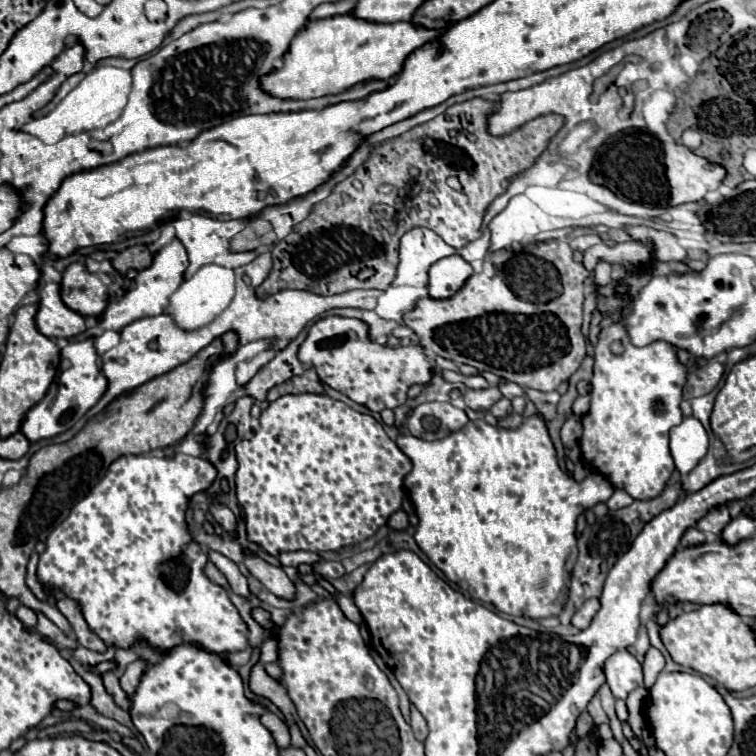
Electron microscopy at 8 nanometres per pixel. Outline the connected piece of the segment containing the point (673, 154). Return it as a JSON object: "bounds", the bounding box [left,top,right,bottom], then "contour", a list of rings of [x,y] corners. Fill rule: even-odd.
{"bounds":[663,141,727,205],"contour":[[[675,141],[663,143],[663,167],[667,167],[667,175],[663,175],[663,179],[667,179],[667,187],[671,187],[671,199],[667,199],[667,203],[671,205],[701,201],[709,191],[715,191],[727,175],[727,171],[721,165],[695,155],[691,149]]]}

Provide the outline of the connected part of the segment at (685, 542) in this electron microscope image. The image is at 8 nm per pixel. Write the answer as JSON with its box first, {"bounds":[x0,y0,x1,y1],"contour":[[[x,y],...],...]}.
{"bounds":[681,527,705,547],"contour":[[[691,527],[691,529],[685,531],[685,535],[683,535],[683,539],[681,539],[681,545],[683,545],[683,547],[691,547],[691,545],[699,545],[699,543],[703,543],[703,541],[705,541],[705,535],[703,535],[697,527]]]}

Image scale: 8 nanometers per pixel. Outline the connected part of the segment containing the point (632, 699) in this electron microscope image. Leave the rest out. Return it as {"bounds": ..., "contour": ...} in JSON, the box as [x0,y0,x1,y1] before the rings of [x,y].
{"bounds":[627,687,647,741],"contour":[[[637,687],[635,691],[631,691],[631,695],[627,697],[627,707],[629,707],[629,723],[633,733],[642,741],[643,737],[643,699],[647,699],[647,689],[645,687]]]}

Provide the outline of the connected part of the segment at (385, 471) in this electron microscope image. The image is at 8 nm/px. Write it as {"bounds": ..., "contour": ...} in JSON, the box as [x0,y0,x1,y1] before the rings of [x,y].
{"bounds":[235,393,411,557],"contour":[[[301,393],[301,395],[283,395],[277,401],[269,403],[269,407],[261,413],[261,427],[259,431],[255,431],[255,435],[247,441],[241,441],[239,445],[235,445],[235,453],[237,453],[237,473],[235,473],[235,493],[239,499],[239,505],[245,513],[245,527],[247,527],[247,539],[257,543],[263,551],[267,551],[273,557],[279,557],[279,553],[283,551],[313,551],[313,553],[321,553],[321,551],[339,551],[343,547],[351,547],[357,545],[361,541],[365,541],[367,537],[375,535],[375,531],[387,523],[387,519],[391,517],[391,513],[395,513],[399,507],[402,507],[404,489],[403,482],[405,475],[411,471],[411,461],[409,457],[395,445],[395,441],[391,441],[385,433],[385,429],[381,427],[381,423],[377,423],[371,415],[363,415],[353,411],[351,407],[347,407],[341,401],[335,401],[327,395],[315,395],[315,393]]]}

